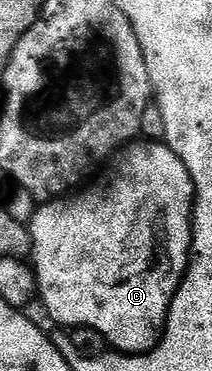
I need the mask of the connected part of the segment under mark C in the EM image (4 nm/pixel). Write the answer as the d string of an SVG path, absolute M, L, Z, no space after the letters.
M133 142L120 149L112 157L108 167L88 186L82 187L72 194L66 194L58 199L42 203L36 209L31 221L31 231L33 233L31 264L36 271L40 303L45 303L45 308L49 311L50 318L57 323L57 326L65 330L74 330L76 328L97 330L121 354L144 354L153 351L154 346L161 341L161 334L165 330L165 323L169 317L171 302L183 282L185 273L189 270L189 254L193 250L194 199L195 193L191 174L187 170L185 163L169 149L168 144L164 142Z

